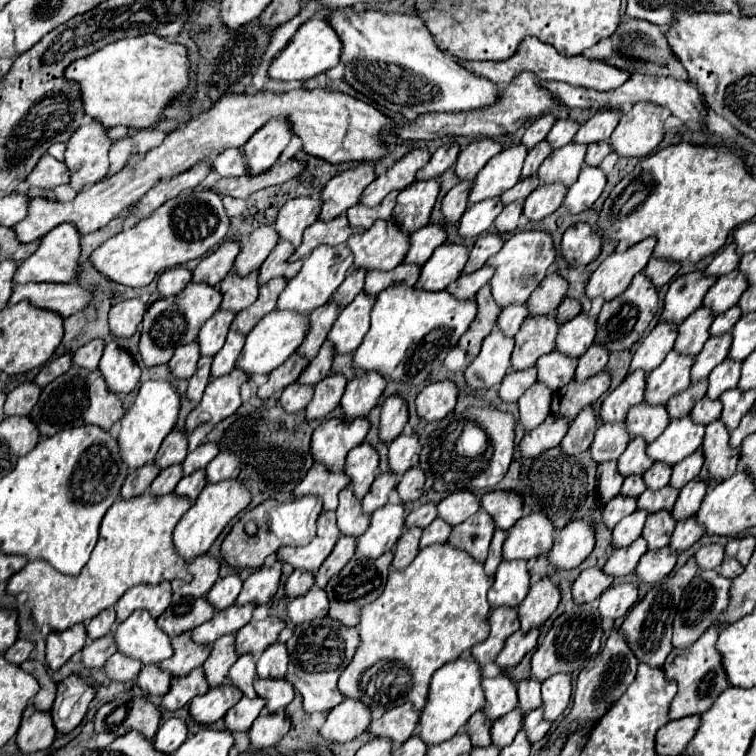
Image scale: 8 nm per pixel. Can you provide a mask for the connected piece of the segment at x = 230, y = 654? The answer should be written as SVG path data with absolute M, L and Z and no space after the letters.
M225 635L213 643L213 649L209 653L209 659L203 663L203 671L207 677L209 687L219 687L225 683L225 677L231 669L231 665L237 661L235 653L235 635Z

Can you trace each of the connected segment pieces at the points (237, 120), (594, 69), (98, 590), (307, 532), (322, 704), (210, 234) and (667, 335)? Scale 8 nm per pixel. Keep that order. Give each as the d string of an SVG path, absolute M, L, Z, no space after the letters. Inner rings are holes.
M295 89L283 95L275 95L271 91L255 95L225 95L213 105L211 111L193 117L185 129L169 133L159 147L147 151L145 155L139 155L137 161L131 159L113 177L105 177L89 189L79 191L73 201L63 203L45 197L35 197L31 201L27 219L17 223L13 229L23 243L31 243L47 235L53 227L61 223L73 223L81 235L97 231L105 227L111 219L115 219L121 211L133 207L135 201L139 201L161 179L187 171L201 159L223 153L229 147L243 147L245 141L249 141L249 137L273 117L287 117L291 121L293 133L303 139L303 151L321 157L333 165L349 161L375 163L391 153L387 141L383 139L383 133L393 129L395 121L383 115L373 105L359 101L351 95L323 89Z
M527 37L517 55L507 59L507 61L463 61L463 65L475 73L475 75L481 75L481 77L487 77L491 79L493 83L497 85L507 85L511 83L519 73L523 71L533 71L537 73L543 81L563 81L563 83L569 83L569 85L577 85L577 87L587 87L587 89L595 89L595 91L611 91L611 89L617 89L619 85L623 85L631 73L625 71L625 69L619 69L615 65L609 65L605 61L599 61L599 59L591 59L591 57L585 57L585 55L573 55L573 57L565 57L561 53L555 51L553 45L549 43L541 43L539 39L535 37Z
M143 493L129 501L119 499L109 507L109 513L105 513L99 527L99 541L89 563L77 577L57 573L43 561L31 561L9 579L7 593L27 593L27 599L33 601L31 617L37 627L47 623L51 631L65 631L113 607L121 595L135 585L157 585L167 579L190 582L193 577L185 571L185 561L175 555L171 543L173 527L189 507L191 503L185 497L175 497L171 493L163 497Z
M301 497L297 501L277 501L269 499L261 505L249 509L243 513L243 517L231 527L227 537L221 543L221 557L229 563L229 567L243 571L243 569L259 569L265 561L265 557L277 553L281 547L297 547L307 545L315 537L315 521L321 513L321 499L319 497ZM257 523L257 533L247 535L245 525Z
M329 617L313 619L295 627L291 639L285 643L289 651L289 669L285 679L303 695L305 713L327 713L341 703L343 695L337 689L337 679L353 659L357 643L359 635L355 627L345 627L343 623Z
M197 185L195 189L169 199L165 205L161 205L161 209L155 209L149 217L145 217L145 221L123 229L99 245L93 251L91 261L105 277L121 285L145 287L165 269L209 253L215 245L225 241L229 227L231 219L225 213L221 195Z
M659 323L637 347L633 359L631 359L631 367L629 373L641 369L645 373L651 373L657 365L661 365L661 361L665 359L665 355L673 349L677 337L677 325L673 323Z

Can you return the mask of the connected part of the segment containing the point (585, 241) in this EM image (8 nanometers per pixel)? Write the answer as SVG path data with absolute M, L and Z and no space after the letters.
M577 223L569 227L561 239L561 257L569 267L589 265L597 259L601 251L601 237L593 235L593 229L587 223Z

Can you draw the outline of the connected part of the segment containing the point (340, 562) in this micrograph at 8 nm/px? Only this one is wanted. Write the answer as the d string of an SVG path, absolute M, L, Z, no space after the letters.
M341 535L339 537L339 541L337 541L337 545L333 547L333 551L331 551L331 555L325 559L325 563L319 567L319 571L315 573L315 585L319 587L319 589L323 589L325 585L327 585L327 581L333 577L333 575L337 575L347 563L349 563L349 559L355 555L355 543L357 539L353 539L353 537L347 537L347 535Z

